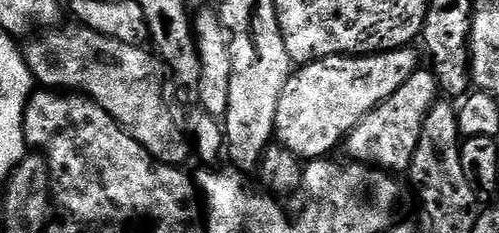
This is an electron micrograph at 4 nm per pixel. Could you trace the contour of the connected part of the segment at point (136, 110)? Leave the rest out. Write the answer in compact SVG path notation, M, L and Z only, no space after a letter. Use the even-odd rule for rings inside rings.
M61 26L53 27L51 30L41 31L40 37L37 40L29 39L26 44L26 59L28 61L28 68L32 72L32 79L37 85L43 86L48 90L67 90L72 94L83 94L89 96L93 102L98 106L102 106L102 110L106 110L106 114L110 114L110 118L114 122L118 122L122 126L122 130L126 130L126 134L130 134L130 138L134 138L134 142L138 142L147 150L156 160L162 161L164 164L170 164L173 166L184 166L184 163L188 160L188 148L190 152L190 140L184 137L184 132L180 129L180 124L176 121L176 116L172 113L170 105L164 101L164 76L166 80L166 69L164 61L156 55L155 51L149 50L144 46L130 46L129 44L123 44L117 40L111 40L106 38L102 34L98 34L94 30L89 28L81 28L79 26L71 26L72 28L60 28Z

